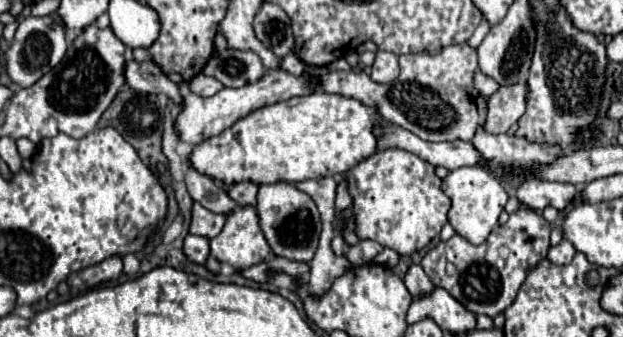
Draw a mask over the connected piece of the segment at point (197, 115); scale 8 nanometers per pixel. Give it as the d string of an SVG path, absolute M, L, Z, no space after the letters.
M272 69L272 73L266 73L256 83L250 83L250 85L240 87L240 89L224 87L222 91L218 91L216 95L212 95L208 99L190 93L184 97L184 109L176 119L176 131L178 131L180 141L186 141L190 145L198 145L204 139L220 135L224 129L232 127L238 119L246 117L248 113L252 113L260 107L274 105L274 103L286 101L286 99L296 97L296 95L308 95L312 91L314 91L312 83L310 83L310 79L306 79L306 75L300 75L298 79L294 79L294 75L286 75L286 71L282 71L282 69Z

